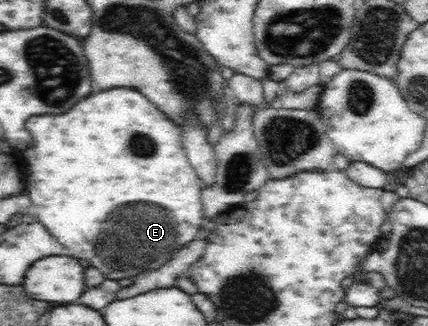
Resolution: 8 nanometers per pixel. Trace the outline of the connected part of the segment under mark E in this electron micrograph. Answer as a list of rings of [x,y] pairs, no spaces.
[[[112,88],[98,94],[92,94],[84,100],[80,100],[76,106],[72,106],[66,114],[44,114],[30,118],[25,127],[30,130],[34,144],[24,149],[24,164],[28,165],[29,180],[28,194],[32,200],[32,210],[38,216],[38,222],[42,223],[54,238],[58,239],[65,248],[72,250],[74,258],[90,260],[90,266],[100,268],[106,278],[133,278],[137,274],[156,270],[161,264],[170,260],[180,247],[187,242],[193,241],[202,224],[202,190],[207,186],[197,173],[196,167],[188,160],[185,148],[183,147],[180,129],[176,121],[168,113],[156,108],[153,102],[146,100],[142,94],[128,90],[128,88]]]

